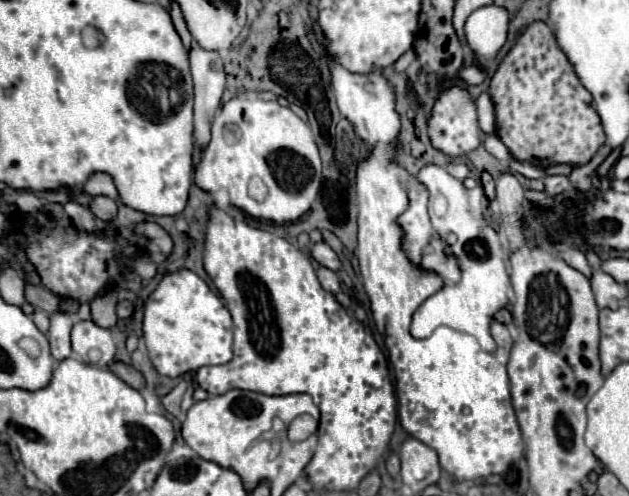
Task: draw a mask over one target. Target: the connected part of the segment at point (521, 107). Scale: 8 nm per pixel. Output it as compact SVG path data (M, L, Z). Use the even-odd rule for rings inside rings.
M534 21L530 29L526 29L518 37L514 47L506 53L506 57L498 65L490 81L488 93L498 113L496 135L502 139L502 143L510 149L510 153L518 161L524 161L536 167L546 167L546 165L556 165L556 163L586 165L606 141L600 117L590 105L592 101L590 93L578 81L572 65L568 63L566 55L558 49L552 37L552 31L544 21Z

